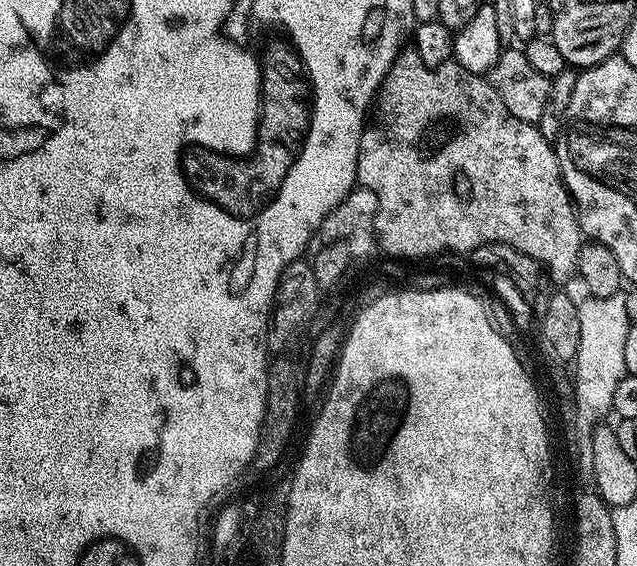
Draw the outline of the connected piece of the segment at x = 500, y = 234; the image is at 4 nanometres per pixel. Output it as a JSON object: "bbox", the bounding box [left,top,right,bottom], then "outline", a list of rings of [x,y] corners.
{"bbox":[357,48,583,280],"outline":[[[402,48],[393,61],[388,75],[381,80],[371,123],[366,124],[365,130],[361,132],[357,179],[364,188],[375,191],[375,195],[379,199],[379,207],[373,216],[373,223],[380,225],[381,240],[388,245],[389,250],[393,250],[393,253],[428,253],[429,250],[445,248],[445,246],[450,246],[455,250],[470,250],[479,243],[486,245],[498,241],[523,251],[523,255],[531,255],[531,259],[537,261],[537,264],[551,280],[574,280],[579,251],[583,244],[583,234],[581,225],[577,221],[575,202],[569,195],[569,189],[566,187],[564,179],[561,178],[561,168],[554,142],[543,139],[543,135],[538,131],[534,122],[515,119],[515,115],[511,115],[511,111],[507,111],[507,107],[503,107],[503,99],[499,99],[495,87],[491,87],[489,80],[482,74],[467,71],[462,65],[458,65],[456,60],[451,60],[437,69],[428,69],[423,63],[423,59],[419,59],[416,49]]]}

